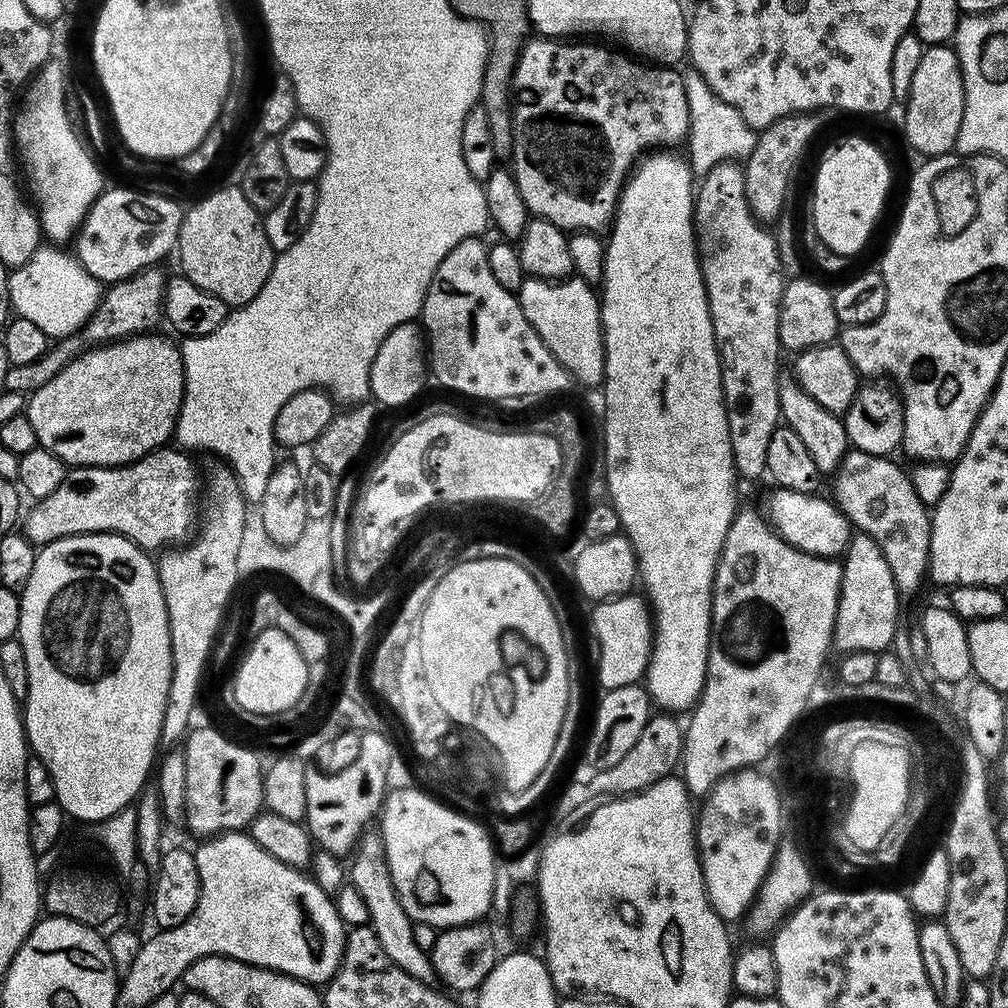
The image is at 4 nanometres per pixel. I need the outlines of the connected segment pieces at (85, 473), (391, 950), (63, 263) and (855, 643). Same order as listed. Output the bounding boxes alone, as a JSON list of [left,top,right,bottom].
[[23,446,198,552],[351,831,436,984],[8,246,104,340],[832,531,902,652]]

